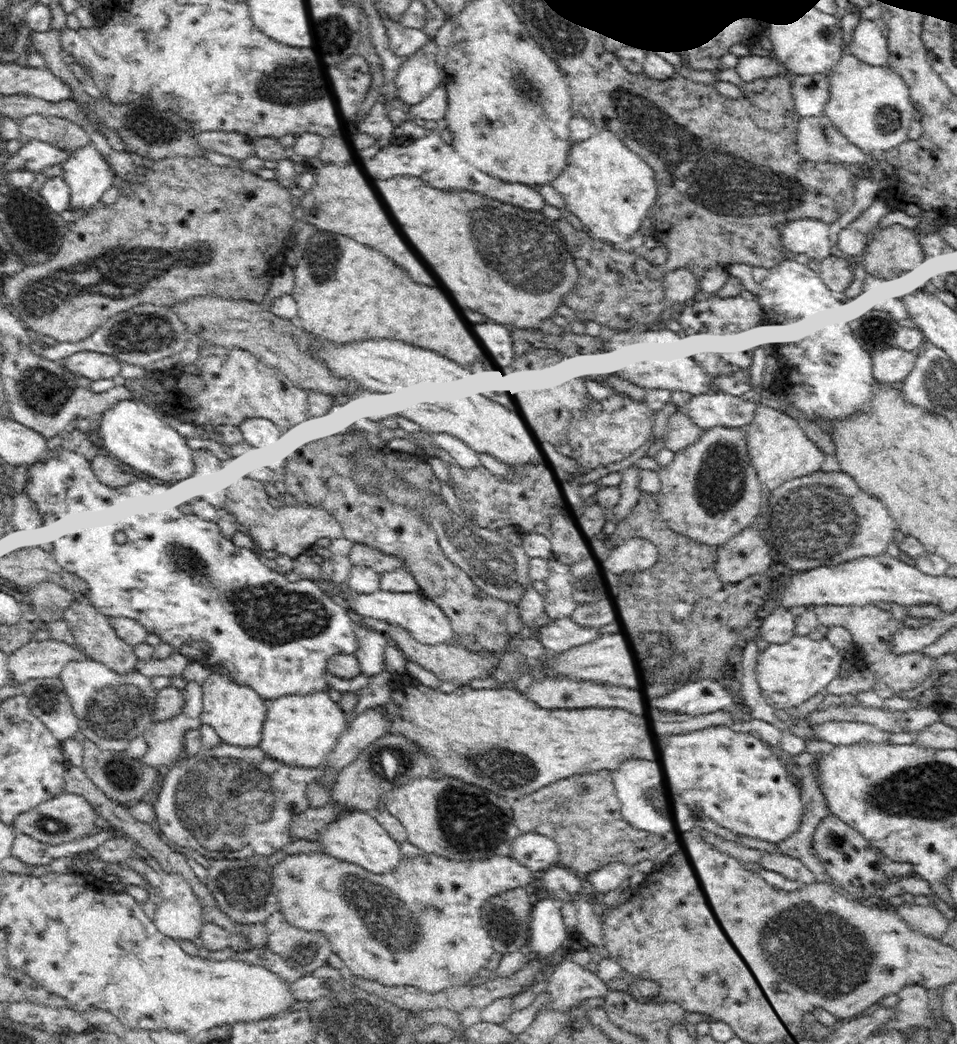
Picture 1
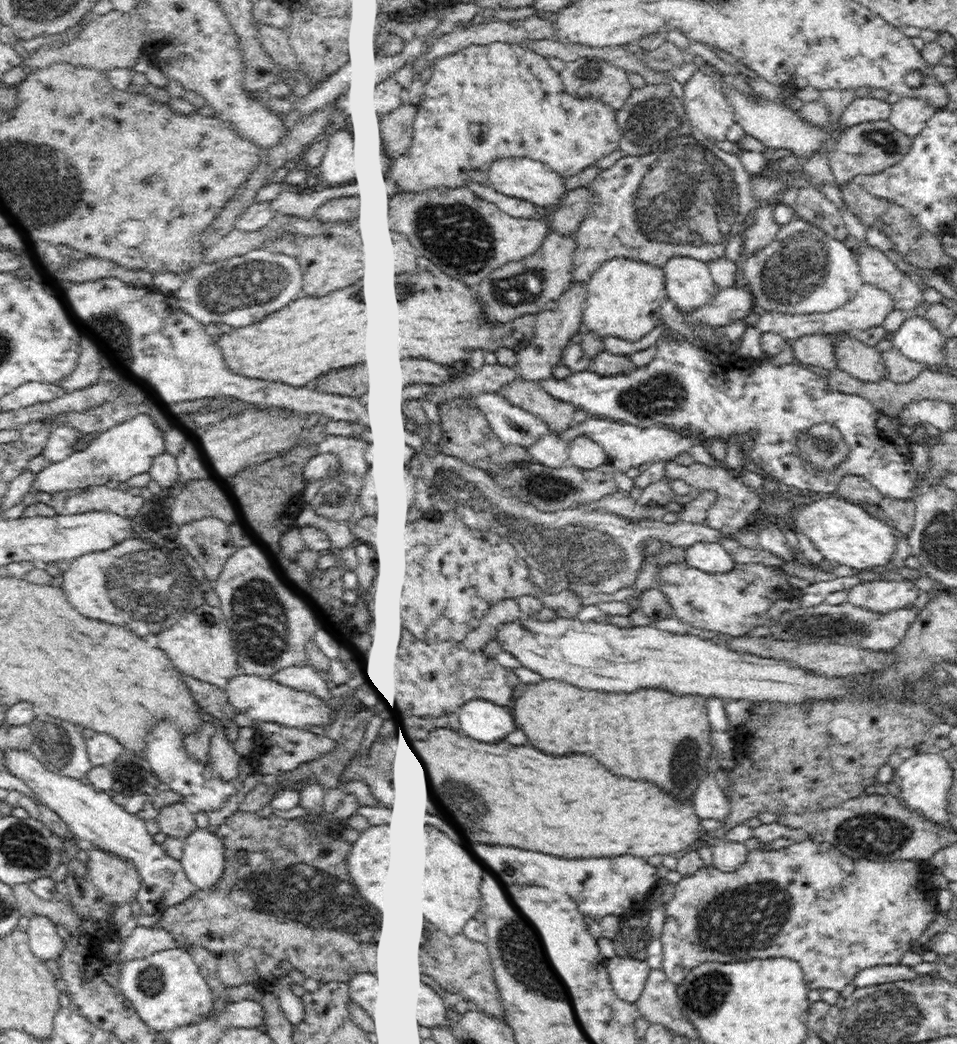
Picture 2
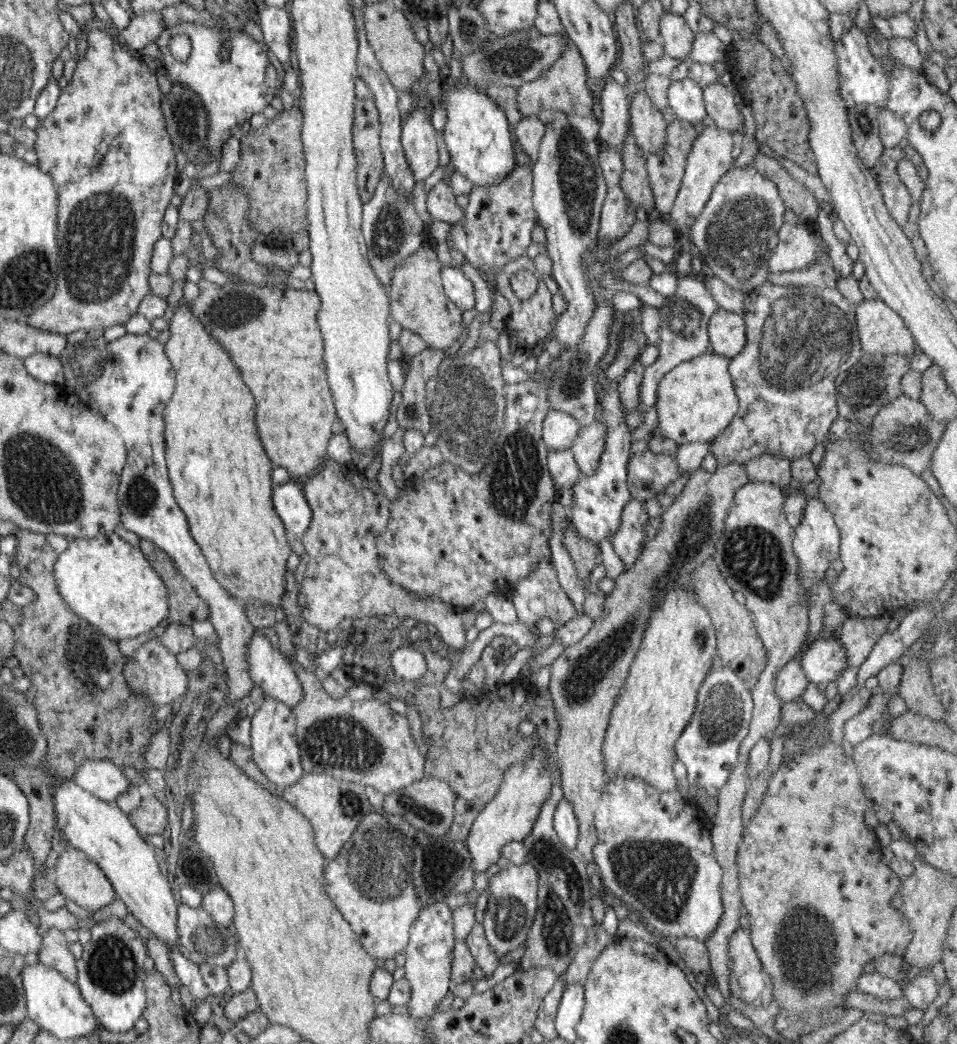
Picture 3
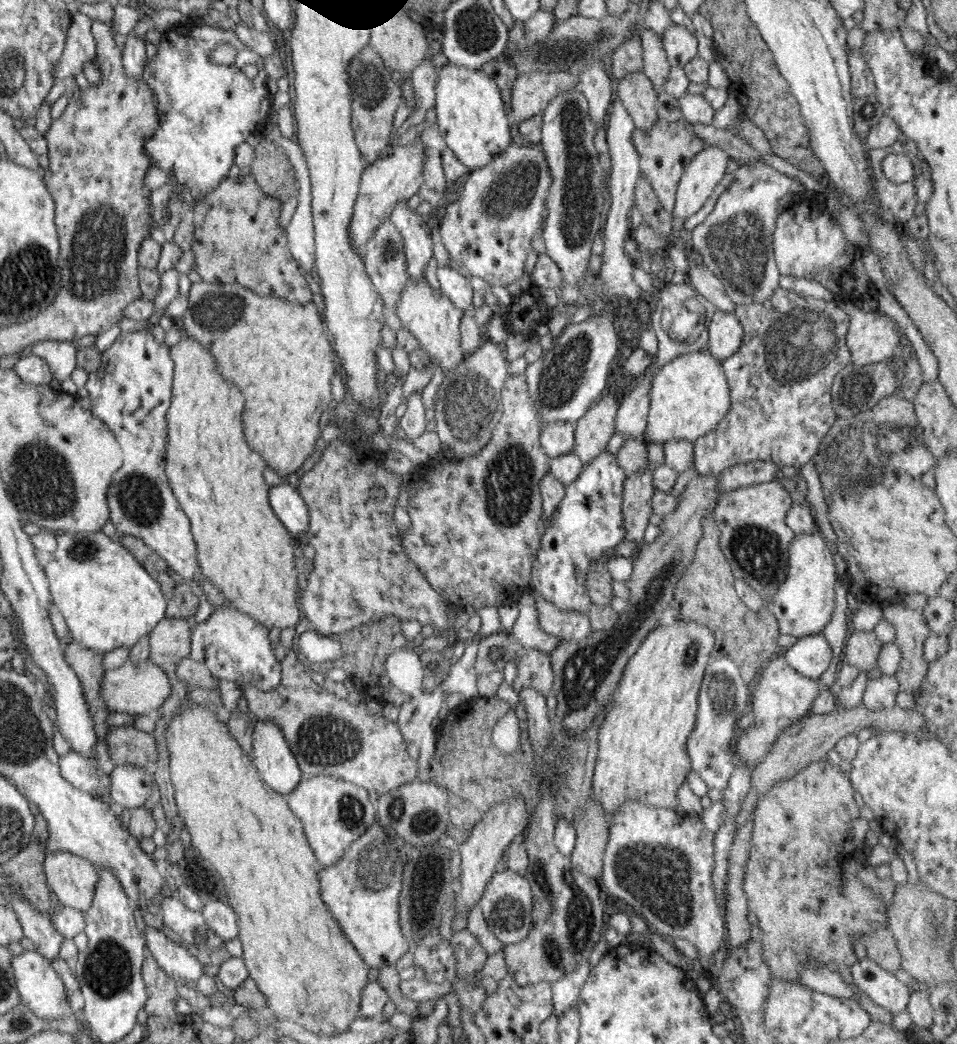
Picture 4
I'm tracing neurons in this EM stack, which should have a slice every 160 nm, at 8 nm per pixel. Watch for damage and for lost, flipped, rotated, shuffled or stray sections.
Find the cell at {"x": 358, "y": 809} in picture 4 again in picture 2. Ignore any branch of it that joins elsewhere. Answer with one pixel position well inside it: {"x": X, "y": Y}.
{"x": 200, "y": 644}

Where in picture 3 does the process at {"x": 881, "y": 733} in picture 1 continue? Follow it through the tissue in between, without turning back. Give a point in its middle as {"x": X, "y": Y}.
{"x": 572, "y": 1005}

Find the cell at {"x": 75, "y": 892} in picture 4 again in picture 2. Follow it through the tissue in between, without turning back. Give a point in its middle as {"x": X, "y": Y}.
{"x": 116, "y": 878}

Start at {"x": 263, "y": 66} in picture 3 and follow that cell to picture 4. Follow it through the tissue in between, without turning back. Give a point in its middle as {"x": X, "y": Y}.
{"x": 208, "y": 110}

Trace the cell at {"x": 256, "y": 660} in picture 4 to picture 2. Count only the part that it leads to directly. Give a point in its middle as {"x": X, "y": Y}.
{"x": 306, "y": 678}

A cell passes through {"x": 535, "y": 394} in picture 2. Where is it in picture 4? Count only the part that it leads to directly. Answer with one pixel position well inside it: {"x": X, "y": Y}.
{"x": 593, "y": 433}

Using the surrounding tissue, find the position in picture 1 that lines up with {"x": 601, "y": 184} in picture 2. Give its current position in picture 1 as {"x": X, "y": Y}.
{"x": 310, "y": 832}

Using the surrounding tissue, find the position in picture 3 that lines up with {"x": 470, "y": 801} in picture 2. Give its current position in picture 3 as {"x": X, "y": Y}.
{"x": 216, "y": 523}

